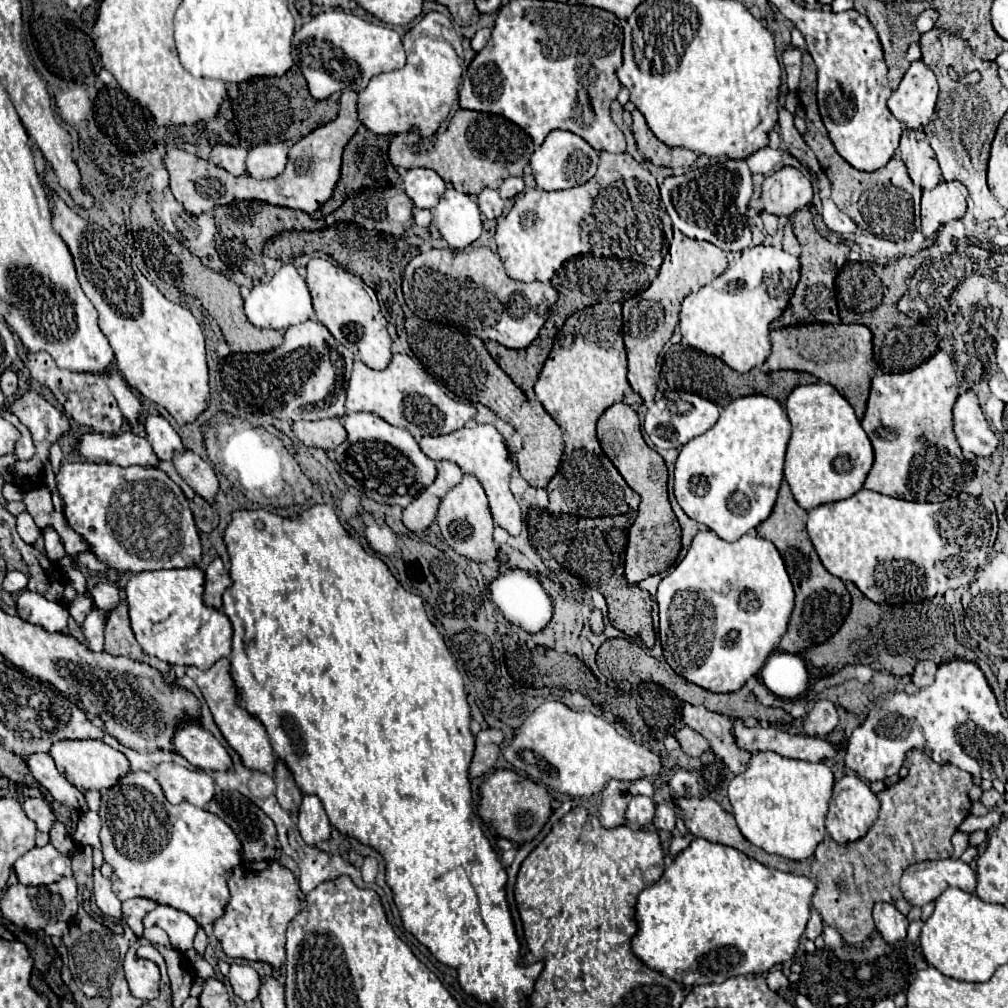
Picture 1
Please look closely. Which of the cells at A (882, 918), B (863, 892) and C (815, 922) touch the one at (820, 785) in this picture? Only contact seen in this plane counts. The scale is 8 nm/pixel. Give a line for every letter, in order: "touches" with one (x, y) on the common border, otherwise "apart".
A: apart
B: touches (772, 853)
C: apart

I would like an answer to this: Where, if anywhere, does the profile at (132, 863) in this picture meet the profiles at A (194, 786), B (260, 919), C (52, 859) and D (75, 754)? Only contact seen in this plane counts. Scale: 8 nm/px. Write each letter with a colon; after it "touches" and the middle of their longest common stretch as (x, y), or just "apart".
A: touches (172, 803)
B: touches (229, 892)
C: apart
D: touches (115, 784)

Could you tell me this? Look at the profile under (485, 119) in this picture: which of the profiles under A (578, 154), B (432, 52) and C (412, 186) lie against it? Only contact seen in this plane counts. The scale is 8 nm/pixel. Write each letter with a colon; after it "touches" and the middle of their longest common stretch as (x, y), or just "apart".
A: touches (531, 155)
B: touches (428, 135)
C: touches (430, 169)

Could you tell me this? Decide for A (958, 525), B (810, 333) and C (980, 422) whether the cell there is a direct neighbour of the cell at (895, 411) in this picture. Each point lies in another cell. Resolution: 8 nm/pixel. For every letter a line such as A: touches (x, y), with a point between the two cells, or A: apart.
A: touches (909, 500)
B: touches (868, 395)
C: touches (953, 426)

